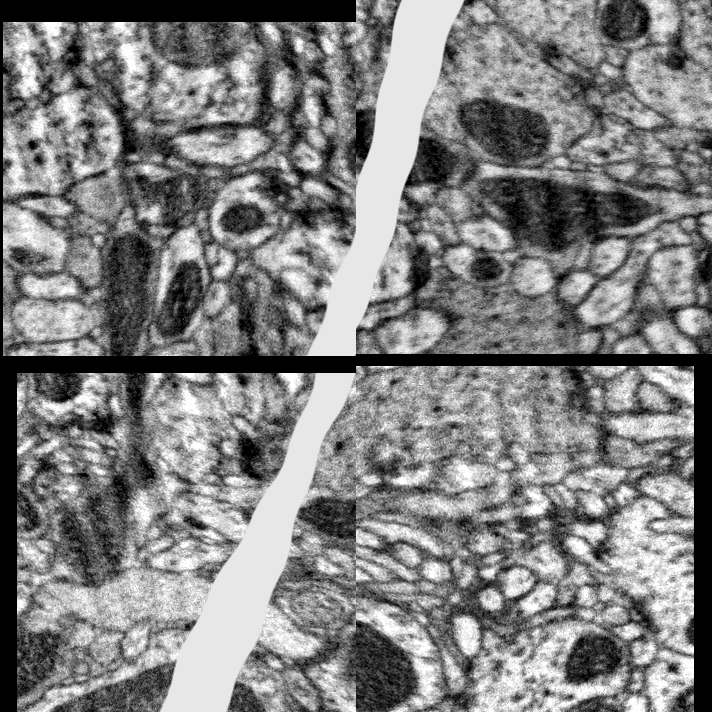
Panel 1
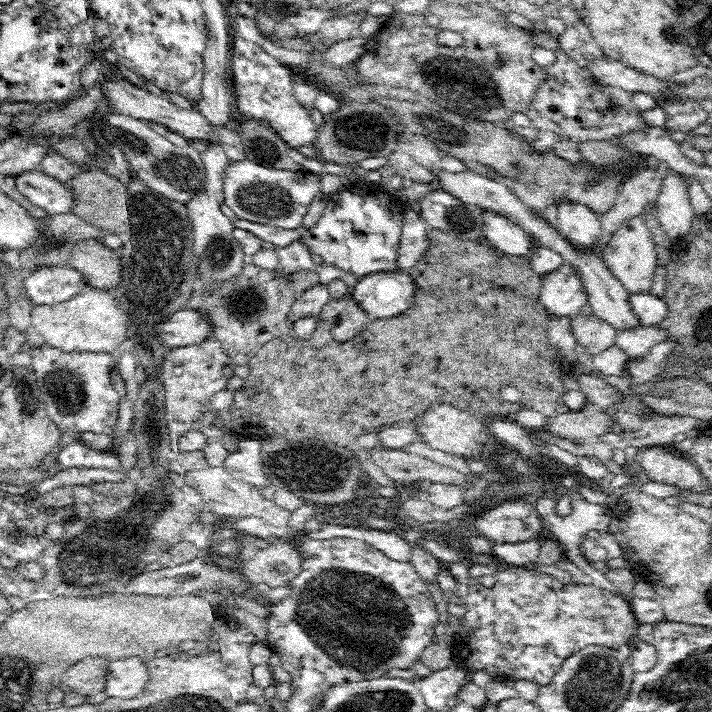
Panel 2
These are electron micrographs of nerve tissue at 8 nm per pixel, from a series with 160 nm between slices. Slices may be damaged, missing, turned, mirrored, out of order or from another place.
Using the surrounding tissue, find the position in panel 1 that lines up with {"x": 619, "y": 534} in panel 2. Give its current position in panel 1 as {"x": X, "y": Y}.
{"x": 617, "y": 575}

